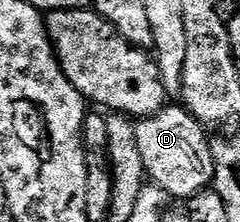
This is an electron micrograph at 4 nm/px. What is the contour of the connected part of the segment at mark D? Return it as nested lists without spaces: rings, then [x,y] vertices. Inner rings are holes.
[[[168,104],[158,114],[139,119],[134,126],[134,140],[147,177],[169,197],[188,200],[211,185],[213,160],[210,140],[202,124],[185,107],[177,106]]]

